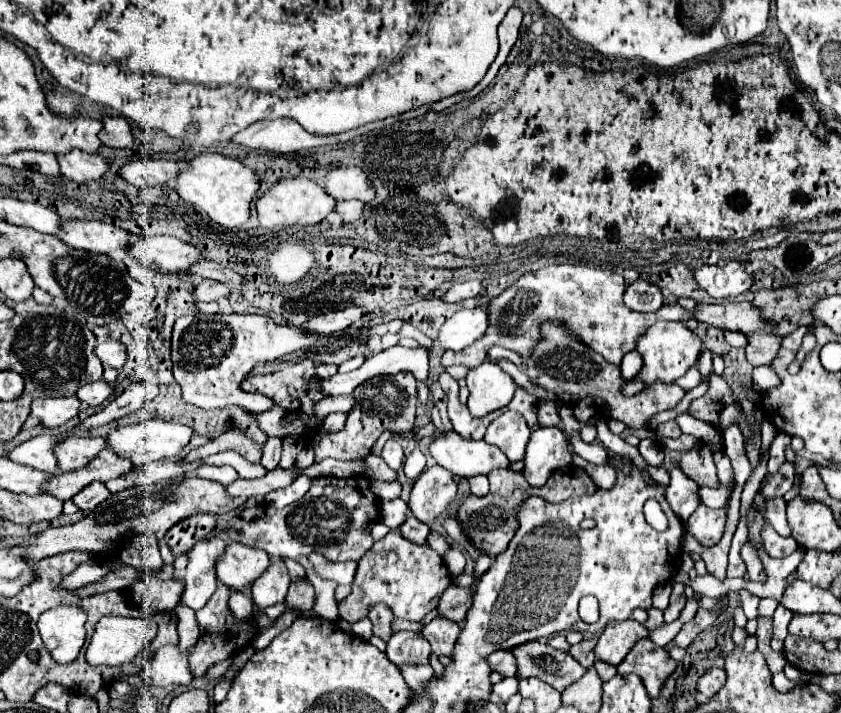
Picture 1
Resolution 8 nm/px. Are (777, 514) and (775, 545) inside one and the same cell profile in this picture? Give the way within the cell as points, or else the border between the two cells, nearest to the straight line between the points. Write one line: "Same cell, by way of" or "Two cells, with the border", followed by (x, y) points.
Two cells, with the border (765, 519), (771, 521), (774, 530), (776, 530), (778, 534), (781, 534), (783, 537), (791, 537)

